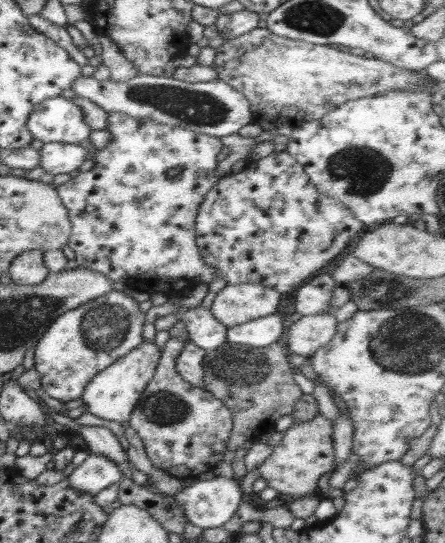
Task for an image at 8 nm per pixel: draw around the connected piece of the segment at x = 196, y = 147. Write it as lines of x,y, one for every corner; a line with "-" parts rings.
109,112
107,118
107,128
113,135
113,140
95,152
95,166
88,172
76,172
73,177
65,184
57,186
56,190
60,196
60,200
68,210
69,220
72,224
71,238
69,238
69,248
75,253
75,262
79,267
88,268
89,270
101,272
103,276
109,278
113,282
121,281
128,285
134,285
141,290
146,290
151,295
152,292
159,291
159,294
167,296
179,297
183,295
185,289
191,289
195,285
202,282
209,285
214,279
215,269
209,266
205,261
201,260
196,246
196,216
200,209
200,204
203,202
205,195
209,193
211,188
217,185
217,176
215,169
217,168
217,155
221,153
222,142
219,138
208,136
177,128
175,126
155,124
149,120
137,120
137,118
129,118
125,114
117,114
117,112

